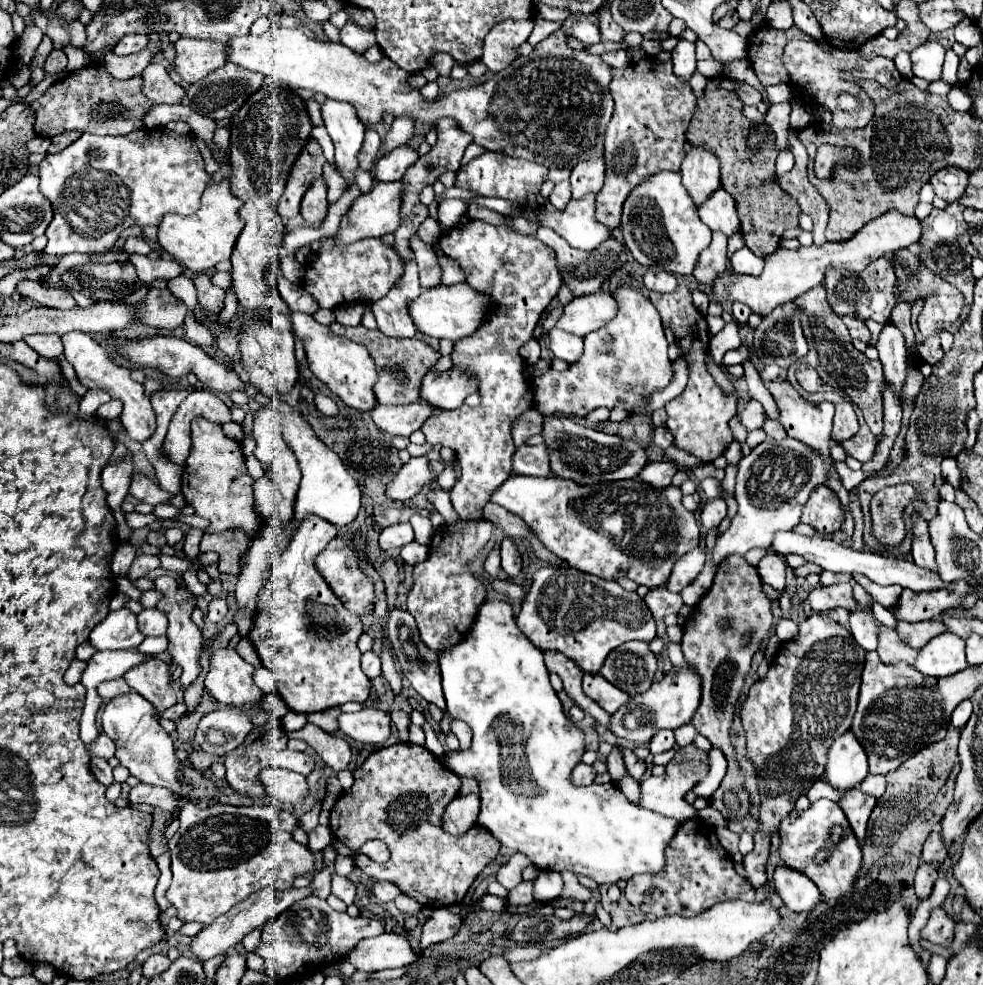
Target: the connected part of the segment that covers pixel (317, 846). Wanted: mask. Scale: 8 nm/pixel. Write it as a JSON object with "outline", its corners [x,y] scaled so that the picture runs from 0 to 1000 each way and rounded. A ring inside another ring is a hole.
{"outline":[[[322,840],[316,848],[314,848],[314,864],[318,866],[318,868],[322,868],[327,862],[331,862],[333,858],[337,858],[337,854],[339,854],[339,846],[337,846],[337,842],[335,840]]]}

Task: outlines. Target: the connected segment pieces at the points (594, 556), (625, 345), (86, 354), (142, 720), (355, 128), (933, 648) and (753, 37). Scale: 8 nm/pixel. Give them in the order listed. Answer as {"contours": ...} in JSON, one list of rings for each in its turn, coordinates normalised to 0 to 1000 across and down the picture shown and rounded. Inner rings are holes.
{"contours":[[[[520,482],[499,501],[497,509],[532,525],[548,549],[581,576],[613,588],[640,586],[650,594],[658,594],[660,598],[674,594],[683,582],[685,572],[695,561],[711,553],[711,535],[707,523],[693,513],[693,496],[687,492],[666,496],[648,484],[615,490],[613,494],[589,494],[583,488],[571,488],[567,484]]],[[[628,289],[622,299],[630,310],[628,320],[617,330],[595,342],[593,362],[575,379],[558,375],[542,387],[544,415],[550,421],[573,419],[595,423],[607,413],[624,415],[628,407],[634,407],[636,415],[644,419],[644,415],[656,411],[656,403],[666,395],[681,391],[685,377],[679,362],[679,346],[670,316],[642,289]]],[[[72,336],[62,340],[62,348],[64,348],[64,360],[66,364],[72,369],[72,373],[78,379],[78,385],[91,393],[91,395],[105,395],[113,401],[113,405],[121,405],[125,409],[125,419],[123,419],[123,431],[127,434],[127,438],[131,440],[131,444],[135,448],[148,448],[156,442],[158,438],[158,419],[156,413],[152,409],[152,403],[148,401],[148,393],[145,389],[137,389],[131,383],[131,375],[121,373],[115,369],[113,360],[107,356],[107,352],[103,352],[97,344],[93,344],[89,338],[82,336]]],[[[133,702],[133,704],[127,704],[127,706],[121,706],[121,708],[113,710],[107,716],[107,722],[105,722],[103,730],[105,730],[105,744],[109,748],[113,748],[117,758],[119,758],[117,769],[141,793],[152,795],[152,797],[170,799],[178,807],[184,807],[184,809],[194,811],[194,813],[219,811],[219,807],[221,807],[219,795],[215,791],[211,791],[209,787],[204,787],[202,783],[198,783],[192,775],[180,773],[176,752],[166,742],[166,738],[162,736],[158,718],[150,710],[145,710],[141,704]]],[[[333,101],[327,107],[331,131],[341,147],[341,172],[351,182],[351,194],[361,188],[361,174],[365,172],[365,151],[369,147],[371,127],[363,123],[363,115],[357,107]]],[[[957,643],[935,659],[929,677],[943,687],[965,687],[980,681],[984,677],[982,651],[969,643]]],[[[782,25],[762,36],[762,42],[760,42],[762,64],[770,74],[776,90],[803,82],[803,76],[799,74],[795,58],[797,58],[799,46],[805,40],[823,40],[823,38],[811,27],[805,27],[803,31],[790,31]]]]}

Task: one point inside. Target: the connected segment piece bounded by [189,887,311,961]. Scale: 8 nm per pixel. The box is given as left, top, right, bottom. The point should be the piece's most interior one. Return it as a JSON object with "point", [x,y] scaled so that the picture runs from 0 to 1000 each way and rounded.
{"point":[232,944]}

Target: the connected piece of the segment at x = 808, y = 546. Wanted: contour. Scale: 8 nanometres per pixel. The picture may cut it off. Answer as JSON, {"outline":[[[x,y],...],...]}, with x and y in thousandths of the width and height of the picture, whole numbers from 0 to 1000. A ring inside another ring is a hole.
{"outline":[[[795,539],[795,541],[788,541],[786,545],[786,551],[782,555],[788,563],[792,565],[801,565],[805,561],[811,561],[815,565],[819,565],[821,570],[841,578],[841,580],[847,580],[847,582],[878,582],[882,584],[886,590],[894,592],[894,594],[917,594],[921,598],[929,598],[929,600],[943,600],[943,598],[959,598],[963,596],[961,590],[957,590],[955,584],[947,582],[945,578],[939,578],[939,576],[933,576],[931,572],[919,568],[919,565],[908,565],[908,563],[894,563],[894,561],[886,561],[886,559],[868,559],[866,555],[860,555],[843,545],[837,545],[833,541],[825,543],[825,545],[819,545],[819,543],[813,543],[809,539]]]}

